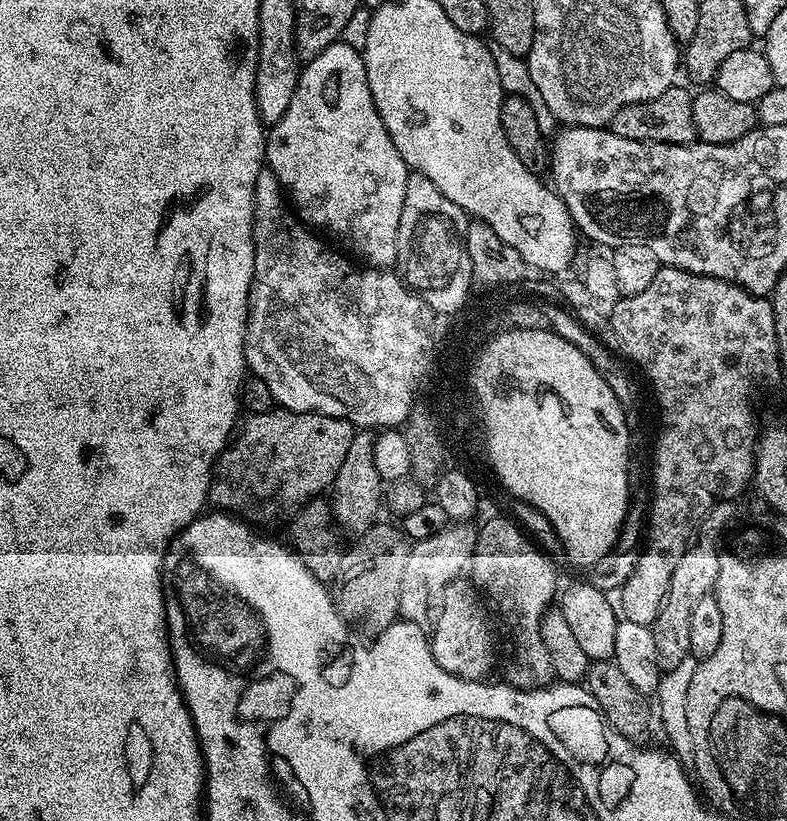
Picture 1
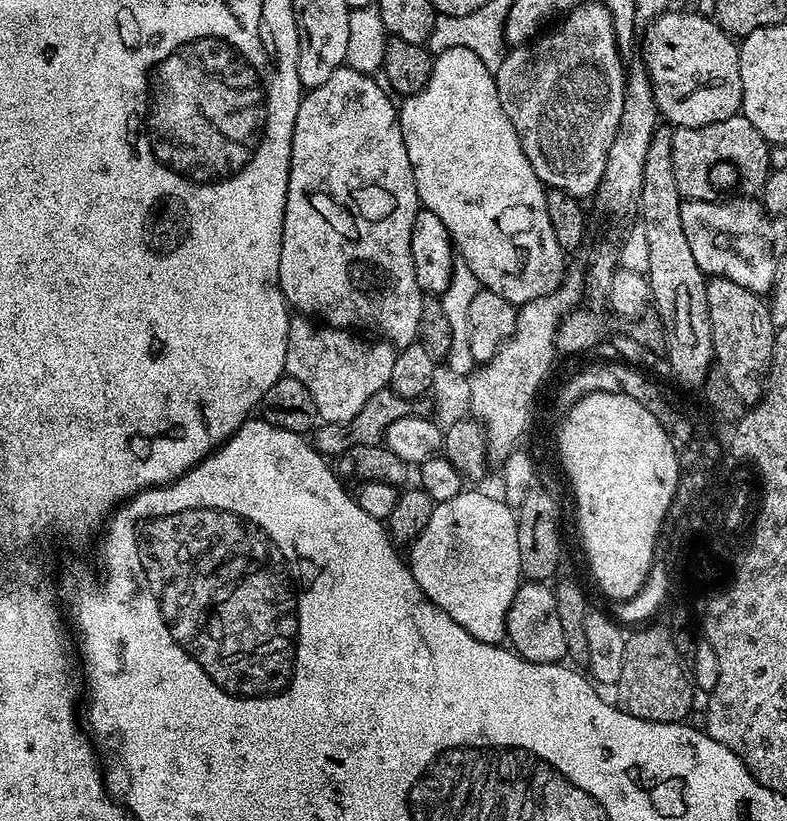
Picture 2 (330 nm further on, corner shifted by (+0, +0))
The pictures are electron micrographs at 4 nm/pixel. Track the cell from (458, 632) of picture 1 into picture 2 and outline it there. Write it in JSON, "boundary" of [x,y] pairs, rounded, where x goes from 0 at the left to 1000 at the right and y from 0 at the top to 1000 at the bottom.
{"boundary":[[[586,597],[577,607],[554,614],[549,630],[529,649],[529,657],[521,663],[524,703],[541,728],[572,748],[572,753],[577,753],[577,758],[582,758],[592,772],[602,772],[602,777],[619,784],[635,784],[645,767],[648,733],[653,733],[653,724],[663,710],[656,624],[639,608],[629,609],[615,599],[595,598]]]}

